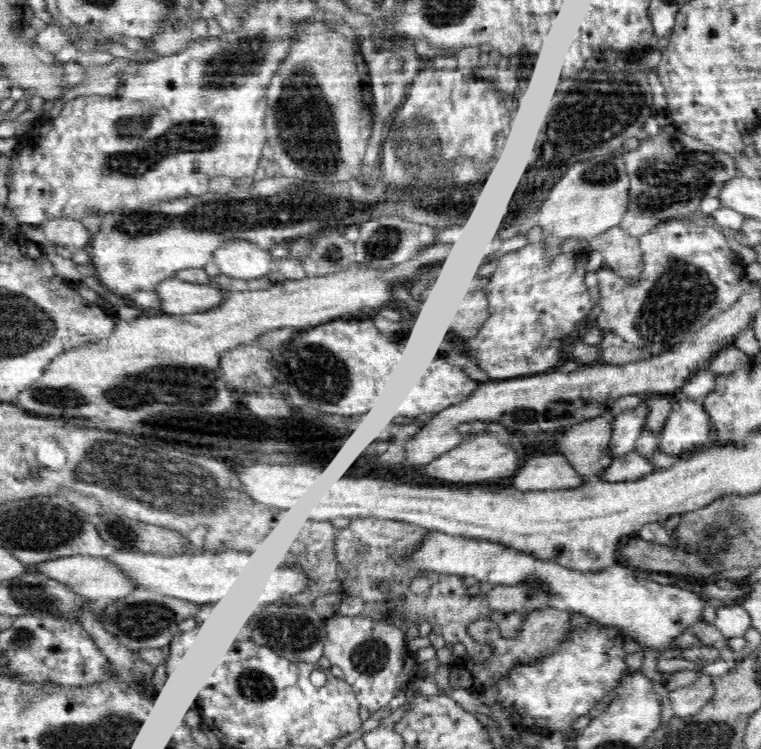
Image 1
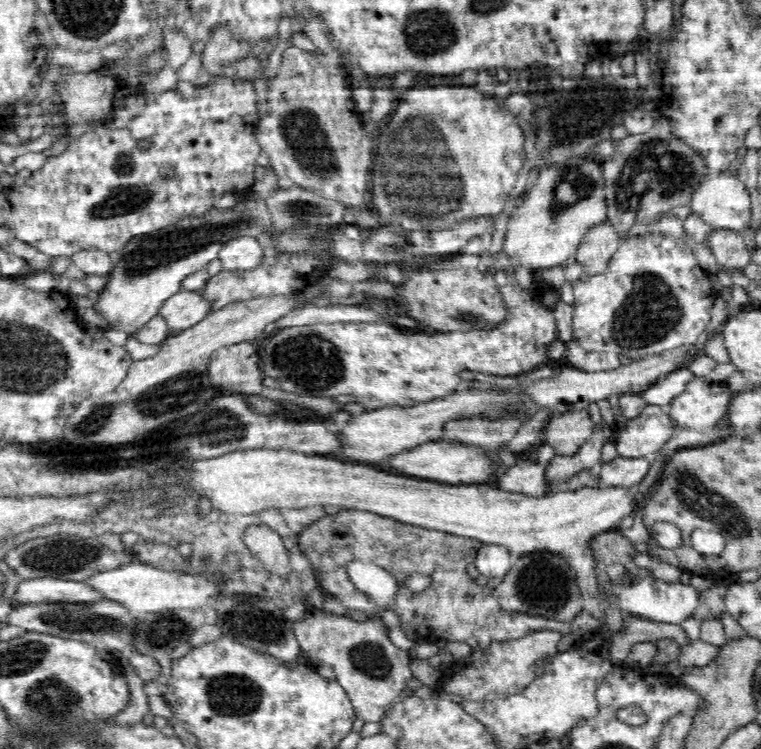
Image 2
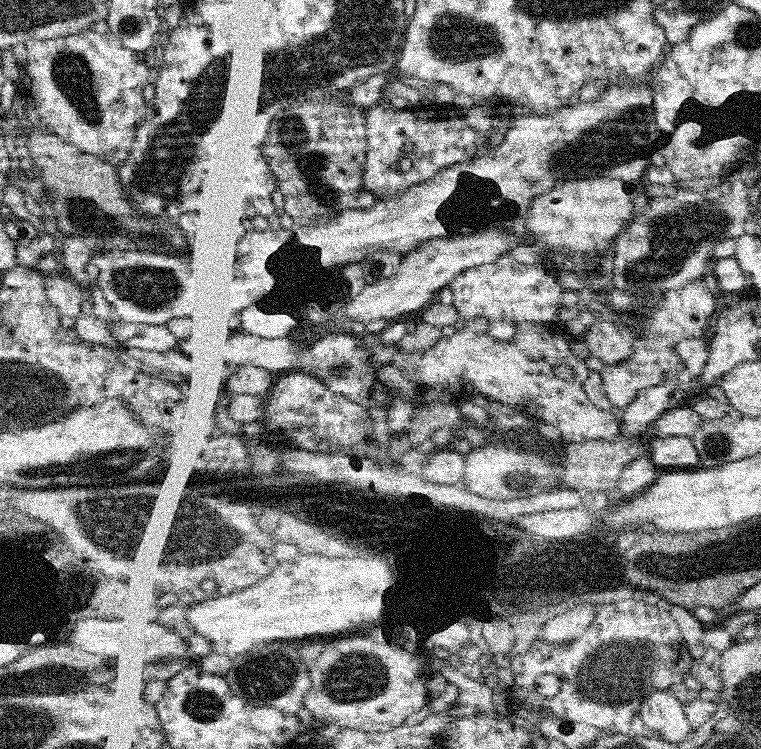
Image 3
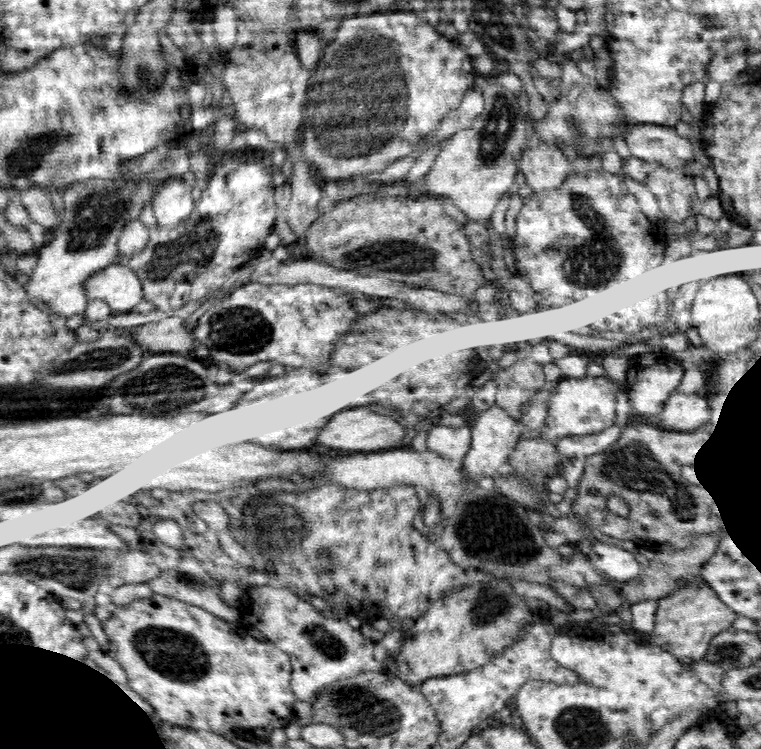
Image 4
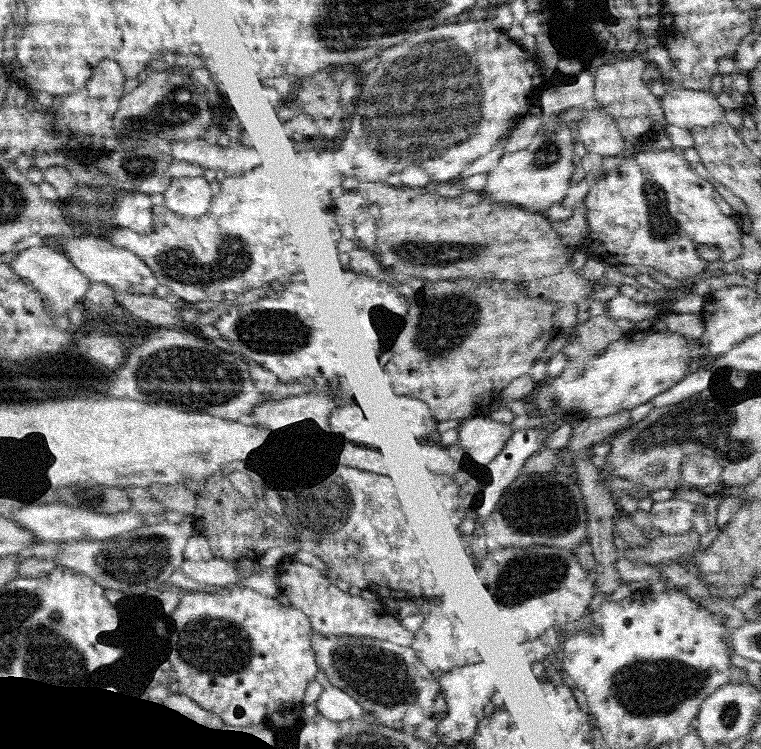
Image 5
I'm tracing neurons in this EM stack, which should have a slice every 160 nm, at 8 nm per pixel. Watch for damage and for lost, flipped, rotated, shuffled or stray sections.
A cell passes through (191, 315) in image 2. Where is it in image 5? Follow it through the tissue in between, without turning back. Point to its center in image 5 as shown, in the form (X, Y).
(124, 272)

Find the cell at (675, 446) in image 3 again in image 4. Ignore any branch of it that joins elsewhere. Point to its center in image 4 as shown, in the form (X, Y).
(582, 406)

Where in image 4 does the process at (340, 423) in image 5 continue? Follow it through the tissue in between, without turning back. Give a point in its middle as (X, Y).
(360, 429)

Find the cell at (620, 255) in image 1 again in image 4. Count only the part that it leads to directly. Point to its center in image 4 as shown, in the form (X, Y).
(546, 168)

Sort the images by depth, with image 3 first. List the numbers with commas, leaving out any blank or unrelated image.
3, 1, 2, 4, 5

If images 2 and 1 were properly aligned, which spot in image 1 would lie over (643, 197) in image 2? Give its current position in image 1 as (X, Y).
(659, 191)

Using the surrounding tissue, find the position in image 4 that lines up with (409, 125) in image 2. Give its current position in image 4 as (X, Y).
(354, 48)

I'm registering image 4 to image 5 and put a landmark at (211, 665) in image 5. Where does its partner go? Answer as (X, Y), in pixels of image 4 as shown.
(164, 675)

